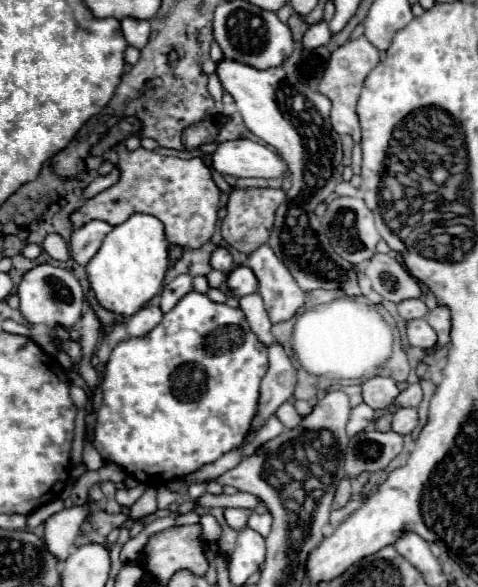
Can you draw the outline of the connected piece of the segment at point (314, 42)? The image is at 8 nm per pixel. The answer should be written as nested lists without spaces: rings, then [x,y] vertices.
[[[320,21],[320,23],[314,23],[314,25],[308,27],[308,31],[302,37],[302,45],[306,49],[316,49],[316,47],[322,47],[322,45],[330,43],[330,37],[332,37],[332,33],[330,33],[328,23]]]

